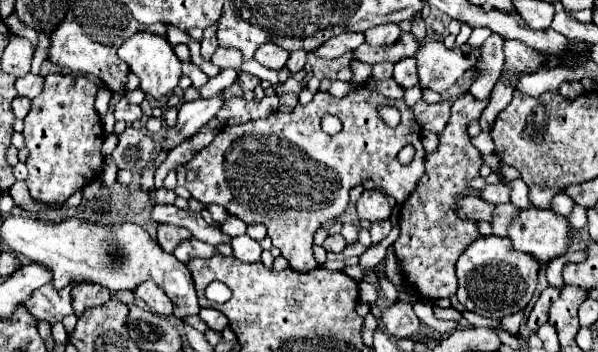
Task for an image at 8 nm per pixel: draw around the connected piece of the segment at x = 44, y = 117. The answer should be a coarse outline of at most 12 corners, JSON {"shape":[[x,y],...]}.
{"shape":[[46,75],[24,119],[28,191],[64,203],[104,165],[96,83]]}

